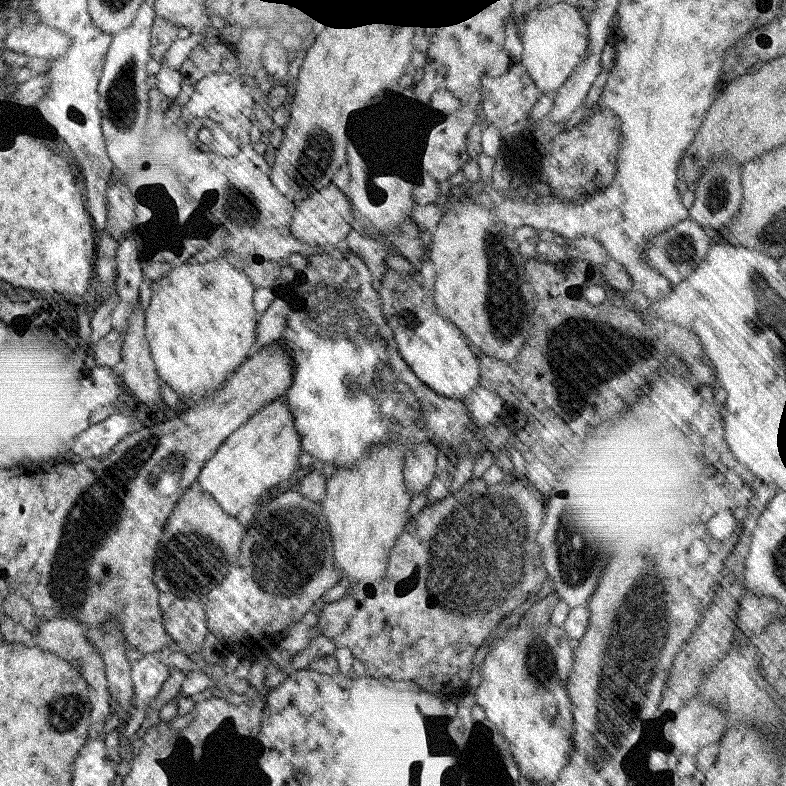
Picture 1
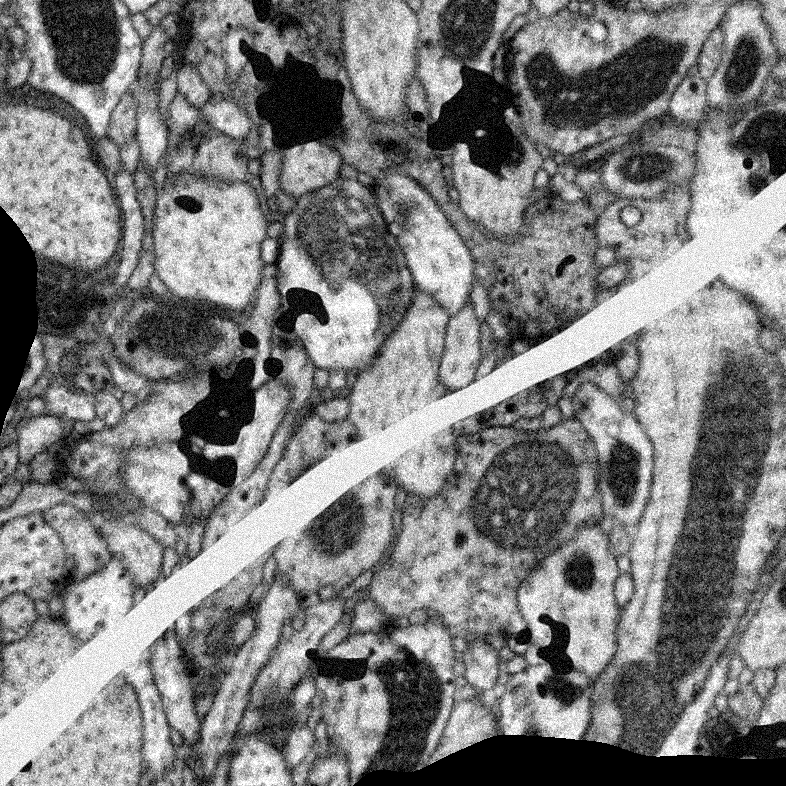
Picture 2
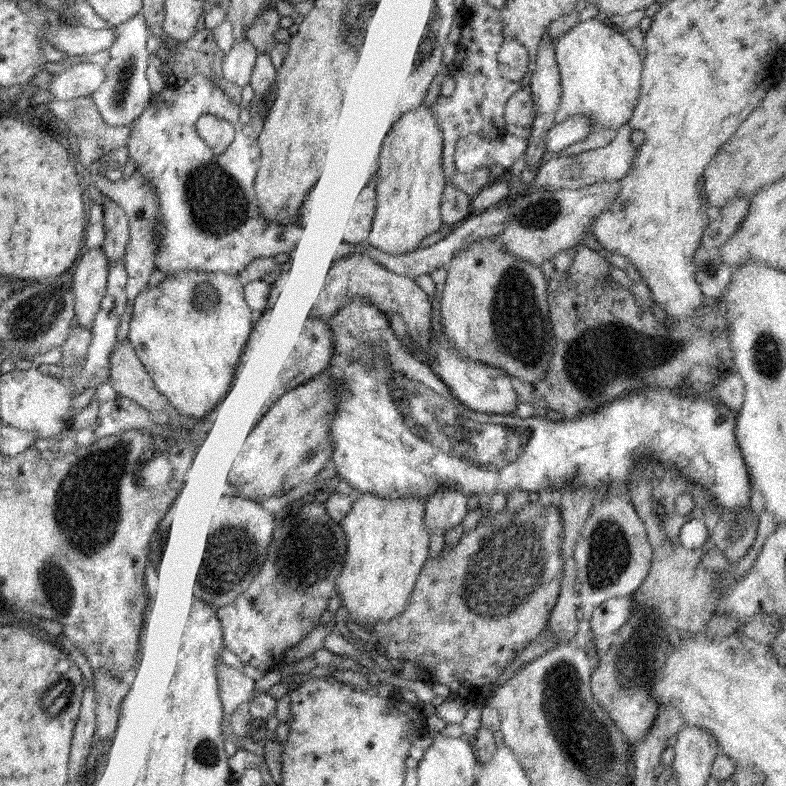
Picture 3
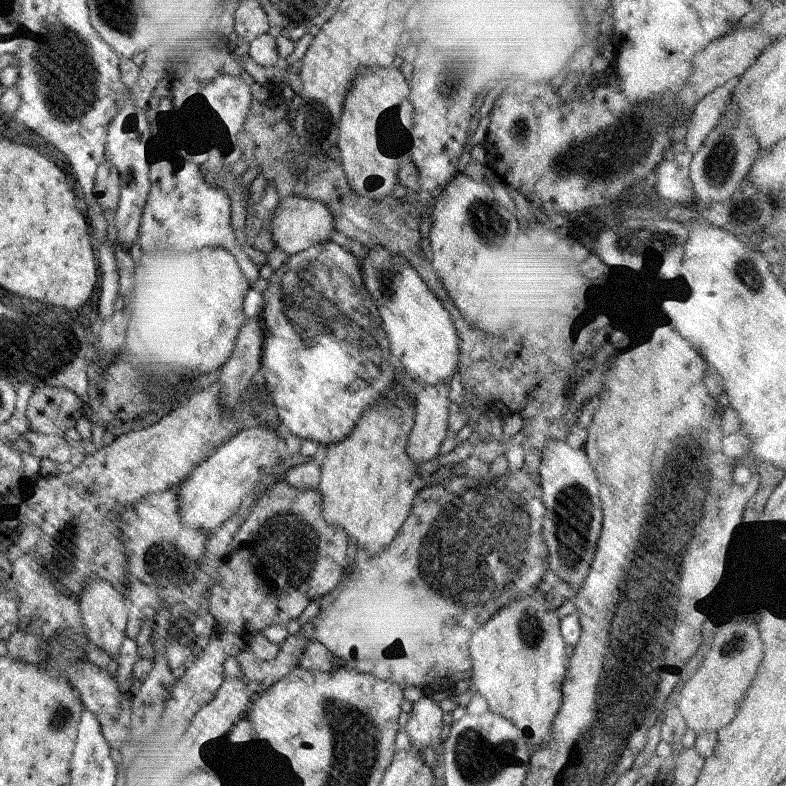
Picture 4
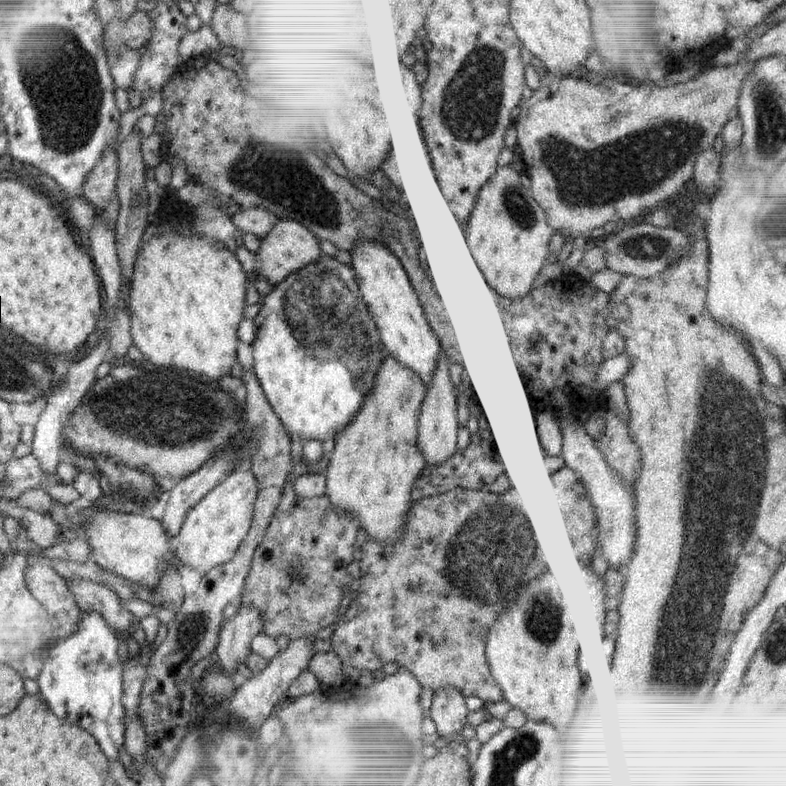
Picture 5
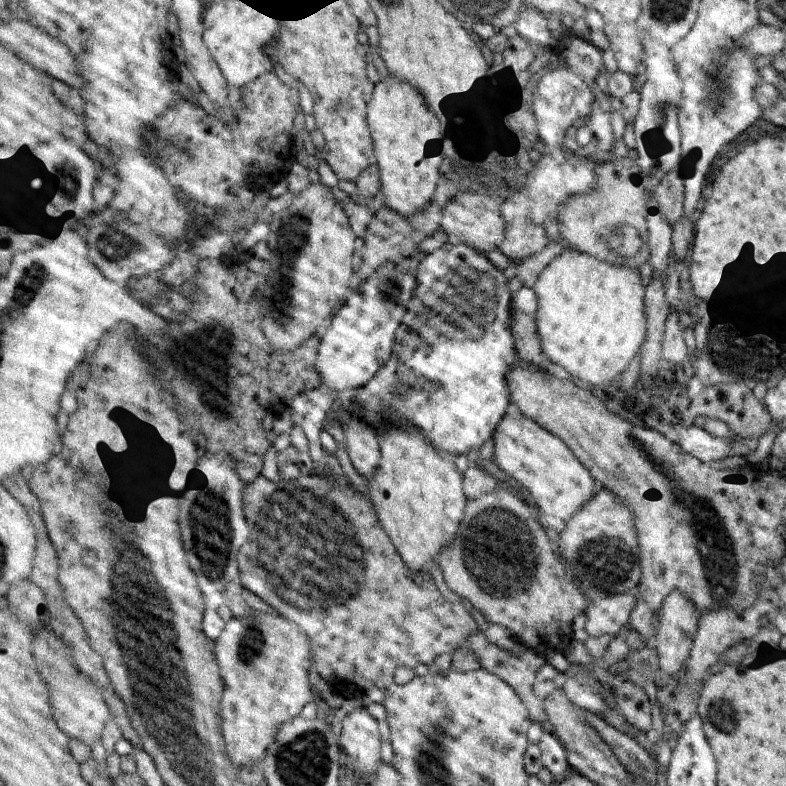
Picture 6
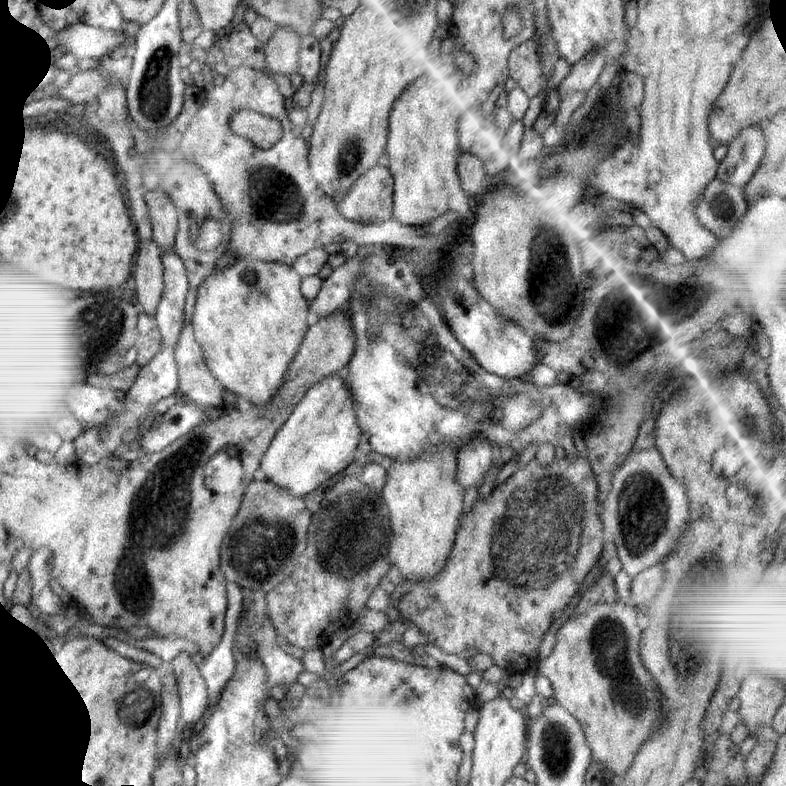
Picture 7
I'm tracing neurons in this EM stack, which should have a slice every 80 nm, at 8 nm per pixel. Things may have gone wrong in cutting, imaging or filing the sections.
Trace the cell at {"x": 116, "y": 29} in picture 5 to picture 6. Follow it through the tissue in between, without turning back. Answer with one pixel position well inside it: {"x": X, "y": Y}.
{"x": 617, "y": 2}

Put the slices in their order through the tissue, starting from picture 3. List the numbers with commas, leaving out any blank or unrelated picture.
3, 7, 1, 6, 4, 2, 5

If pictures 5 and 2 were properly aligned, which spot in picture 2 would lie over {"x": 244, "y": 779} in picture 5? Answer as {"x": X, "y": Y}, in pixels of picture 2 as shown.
{"x": 284, "y": 728}

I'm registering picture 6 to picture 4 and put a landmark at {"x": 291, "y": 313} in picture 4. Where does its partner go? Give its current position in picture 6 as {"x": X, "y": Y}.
{"x": 494, "y": 313}

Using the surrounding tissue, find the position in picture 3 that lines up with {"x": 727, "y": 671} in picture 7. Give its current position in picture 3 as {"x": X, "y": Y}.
{"x": 668, "y": 712}

